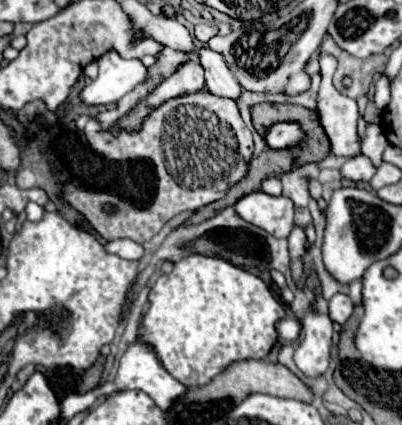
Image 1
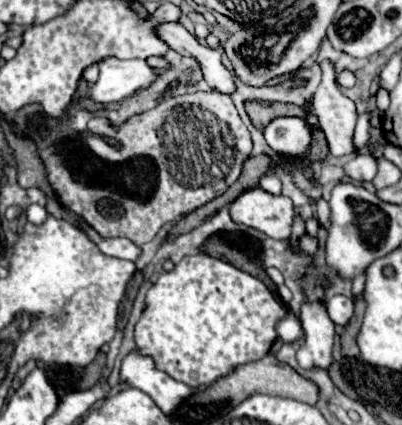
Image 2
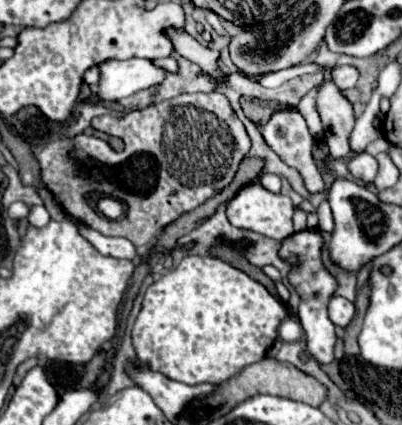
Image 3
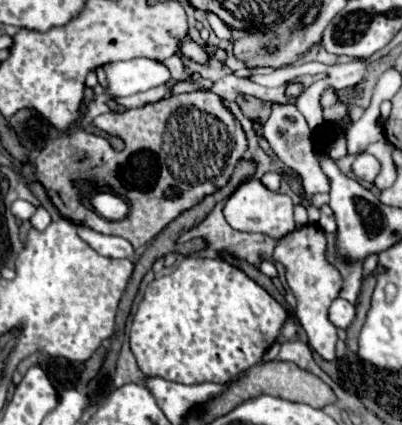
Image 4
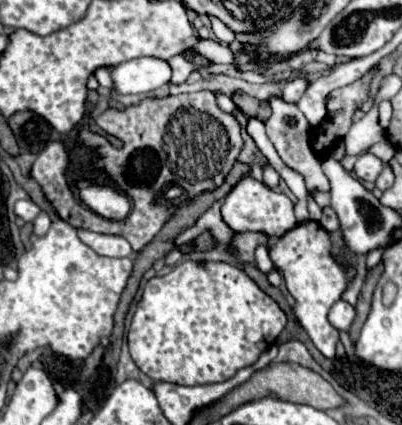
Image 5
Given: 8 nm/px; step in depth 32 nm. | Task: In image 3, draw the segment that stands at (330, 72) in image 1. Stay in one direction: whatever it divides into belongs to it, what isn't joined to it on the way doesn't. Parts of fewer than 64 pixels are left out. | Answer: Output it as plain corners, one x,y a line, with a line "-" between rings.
324,72
324,86
318,92
318,112
322,118
326,144
332,158
344,158
350,154
348,136
354,126
352,104
342,92
330,82
330,72

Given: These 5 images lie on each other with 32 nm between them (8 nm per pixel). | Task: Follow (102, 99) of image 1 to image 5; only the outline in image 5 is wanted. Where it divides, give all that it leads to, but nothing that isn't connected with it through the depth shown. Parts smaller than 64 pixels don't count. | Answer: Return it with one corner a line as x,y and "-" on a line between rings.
144,56
130,60
128,64
120,64
110,68
112,80
116,84
116,92
120,94
142,94
152,92
170,82
172,68
166,60

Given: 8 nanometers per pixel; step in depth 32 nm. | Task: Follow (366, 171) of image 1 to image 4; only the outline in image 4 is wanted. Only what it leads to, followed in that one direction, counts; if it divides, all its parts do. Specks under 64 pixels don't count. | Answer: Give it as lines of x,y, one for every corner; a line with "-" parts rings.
362,152
356,156
356,162
352,164
352,172
356,174
358,180
366,180
366,182
374,182
374,178
378,176
380,172
380,162
368,154
368,152

